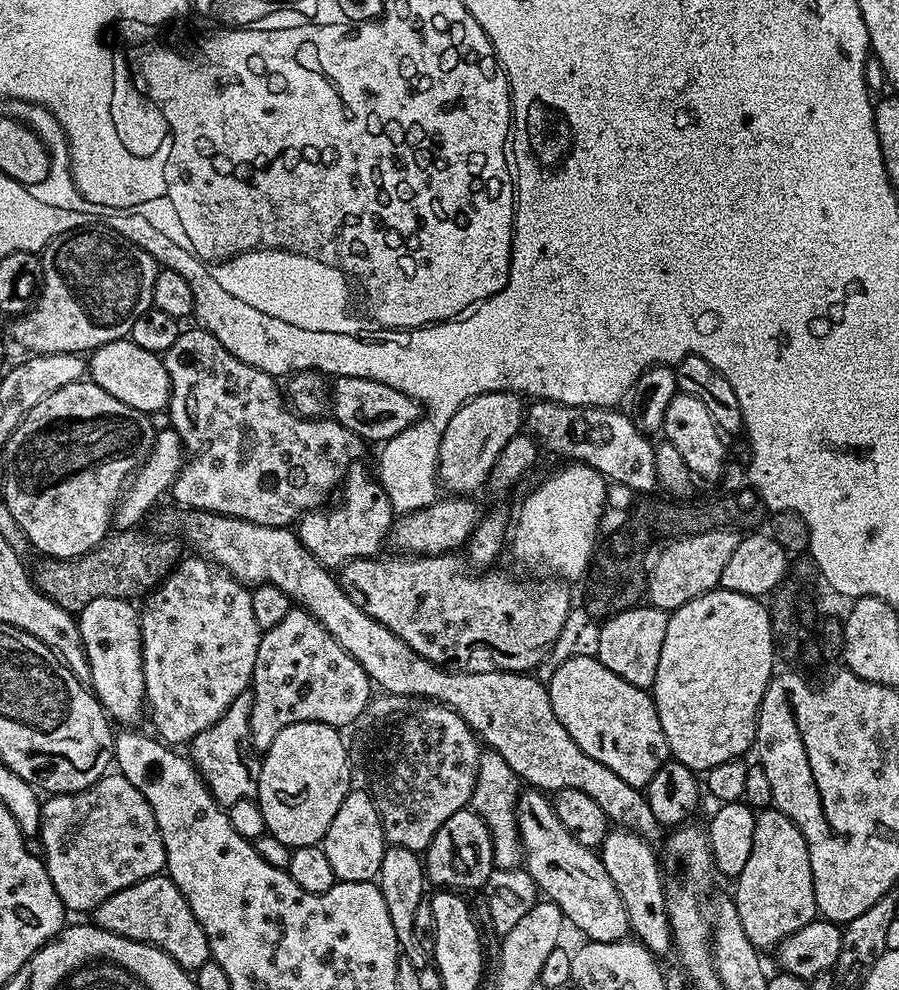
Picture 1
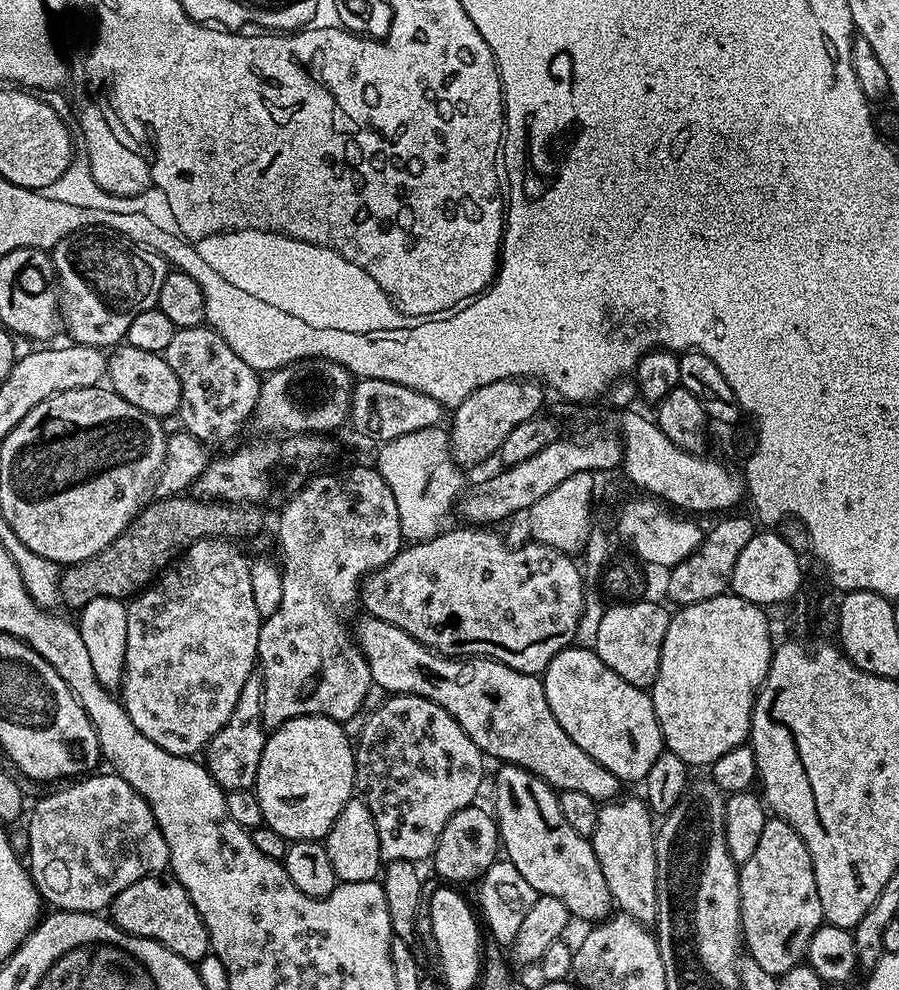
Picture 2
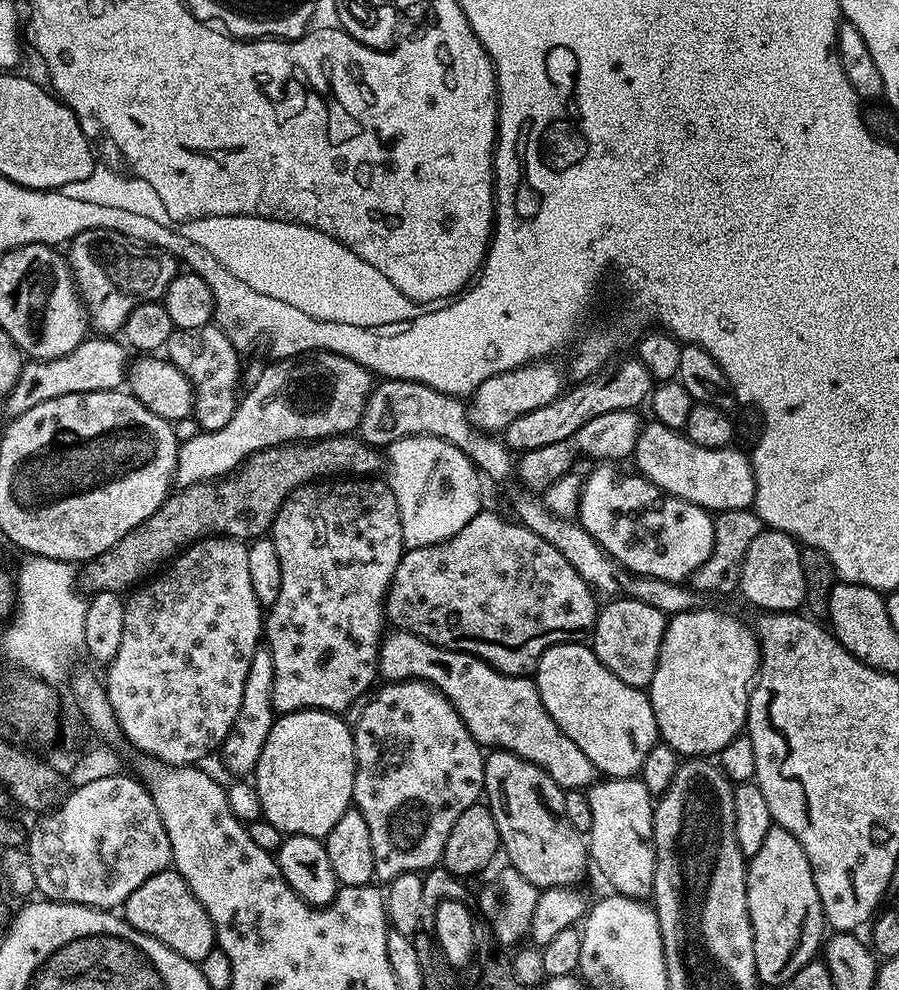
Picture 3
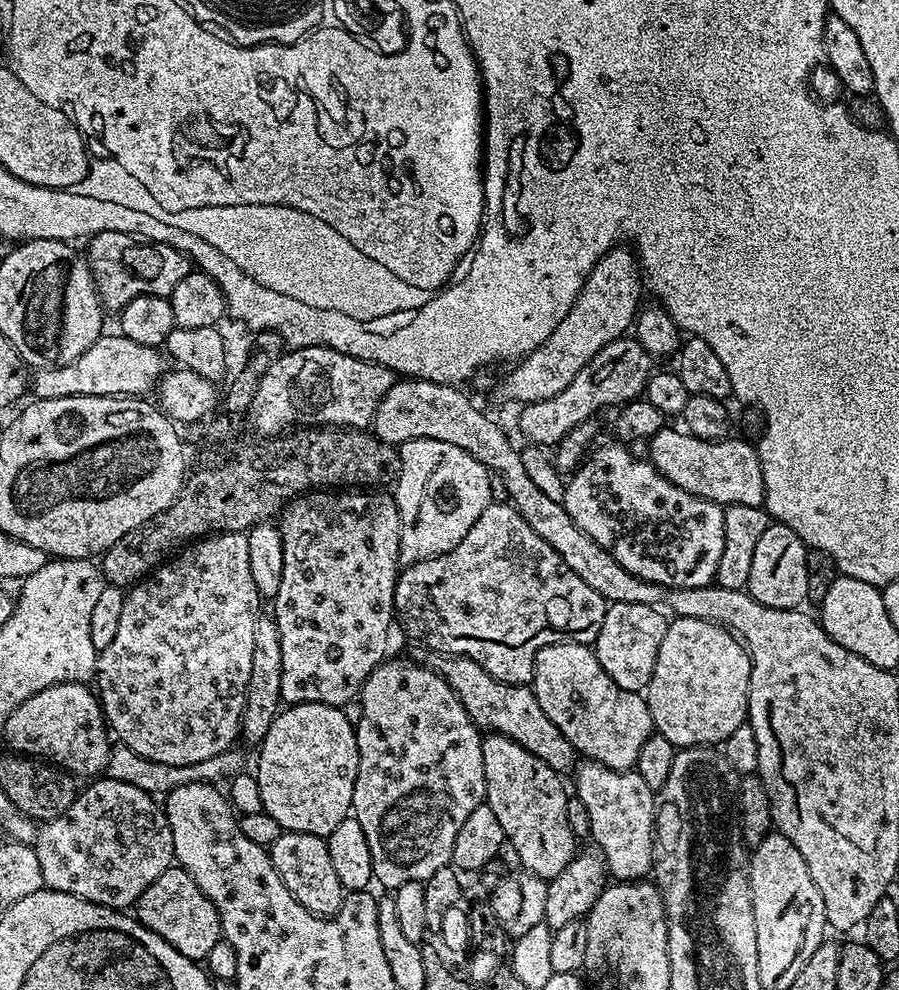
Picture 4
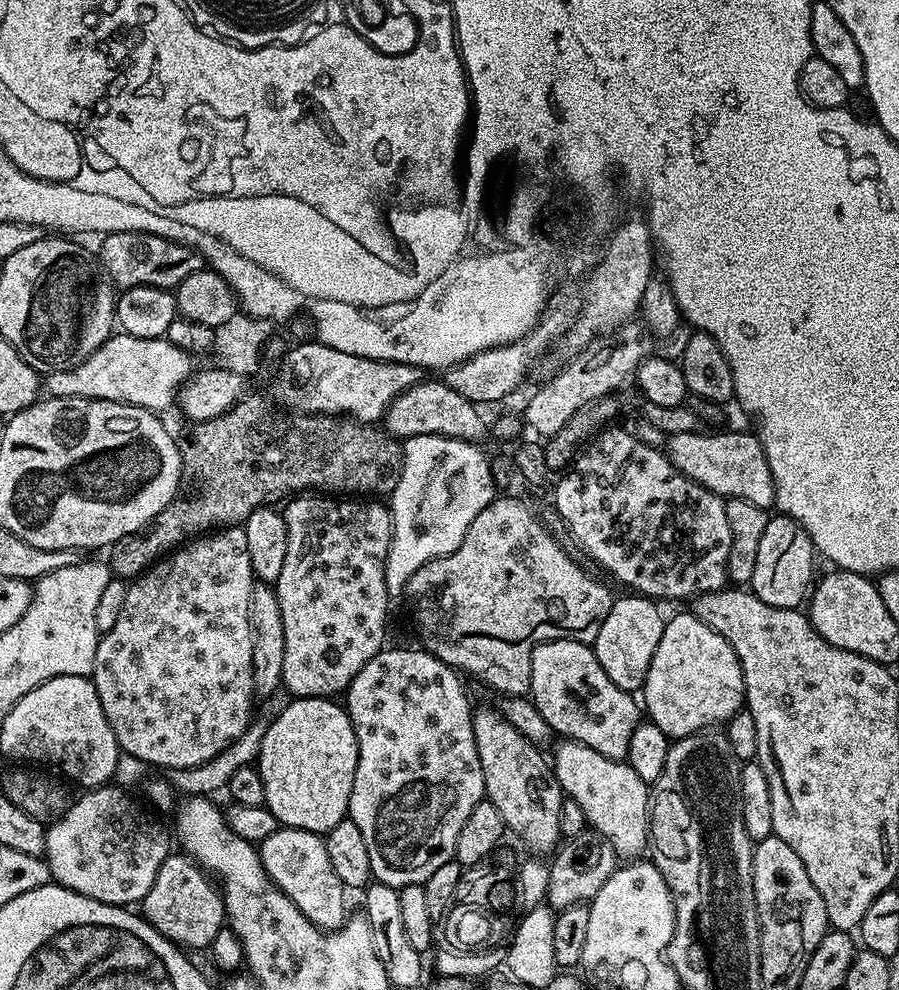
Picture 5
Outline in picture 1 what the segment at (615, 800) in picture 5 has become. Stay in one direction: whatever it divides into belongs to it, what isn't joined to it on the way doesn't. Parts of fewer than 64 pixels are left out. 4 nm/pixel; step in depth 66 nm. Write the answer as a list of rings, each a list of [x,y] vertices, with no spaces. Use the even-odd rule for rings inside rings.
[[[616,826],[600,845],[598,855],[602,866],[606,866],[606,874],[610,874],[614,886],[618,886],[618,894],[622,894],[631,935],[654,954],[661,954],[672,948],[672,927],[664,901],[662,868],[658,863],[657,851],[655,854],[652,848],[653,845],[643,840],[637,832]]]

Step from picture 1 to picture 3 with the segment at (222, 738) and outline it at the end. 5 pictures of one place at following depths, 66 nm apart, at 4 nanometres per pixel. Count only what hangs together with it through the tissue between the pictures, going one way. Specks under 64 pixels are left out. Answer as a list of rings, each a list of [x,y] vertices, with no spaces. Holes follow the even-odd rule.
[[[258,646],[254,650],[254,658],[250,658],[250,674],[246,674],[246,687],[242,690],[242,706],[238,706],[238,718],[234,718],[234,726],[230,734],[226,734],[222,745],[224,764],[236,775],[233,777],[248,778],[255,773],[262,746],[266,746],[272,722],[278,715],[272,707],[273,694],[274,658],[267,646]]]

